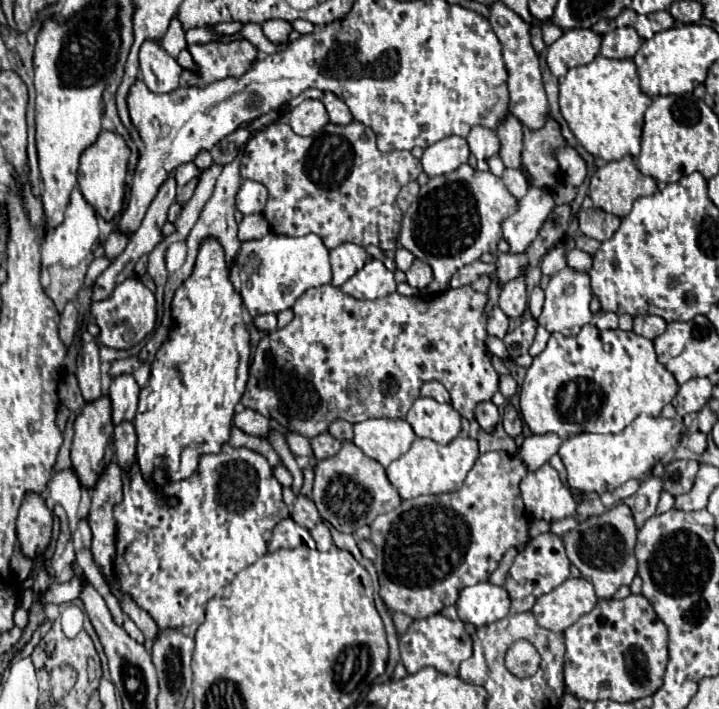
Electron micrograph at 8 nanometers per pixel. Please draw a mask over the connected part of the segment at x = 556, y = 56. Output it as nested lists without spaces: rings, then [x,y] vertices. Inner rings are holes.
[[[570,29],[548,47],[548,67],[554,77],[564,77],[568,69],[594,61],[600,51],[600,35],[592,29]]]

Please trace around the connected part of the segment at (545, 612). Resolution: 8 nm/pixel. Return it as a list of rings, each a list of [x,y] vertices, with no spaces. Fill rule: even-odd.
[[[566,579],[562,585],[542,595],[532,613],[540,627],[550,631],[566,631],[574,625],[582,615],[590,613],[596,605],[598,597],[588,579]]]

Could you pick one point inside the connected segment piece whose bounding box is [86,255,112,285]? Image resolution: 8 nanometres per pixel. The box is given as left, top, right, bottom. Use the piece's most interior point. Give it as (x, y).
(97, 266)

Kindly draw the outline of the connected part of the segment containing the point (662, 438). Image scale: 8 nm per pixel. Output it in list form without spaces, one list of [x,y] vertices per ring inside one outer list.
[[[638,415],[622,433],[618,435],[594,435],[580,433],[566,439],[558,451],[568,471],[568,487],[582,493],[606,493],[614,491],[628,479],[638,479],[650,471],[658,461],[674,451],[682,437],[682,421],[666,417]]]

